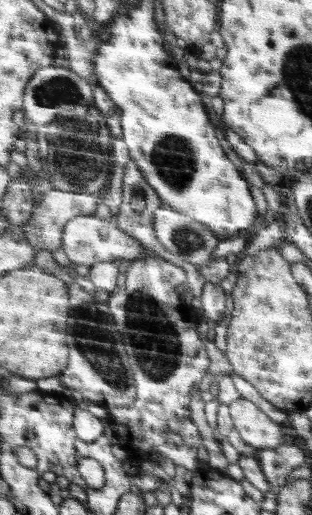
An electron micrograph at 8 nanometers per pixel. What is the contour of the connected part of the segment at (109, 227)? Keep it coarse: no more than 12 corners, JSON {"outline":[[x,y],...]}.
{"outline":[[95,214],[73,217],[62,239],[68,269],[162,258]]}

